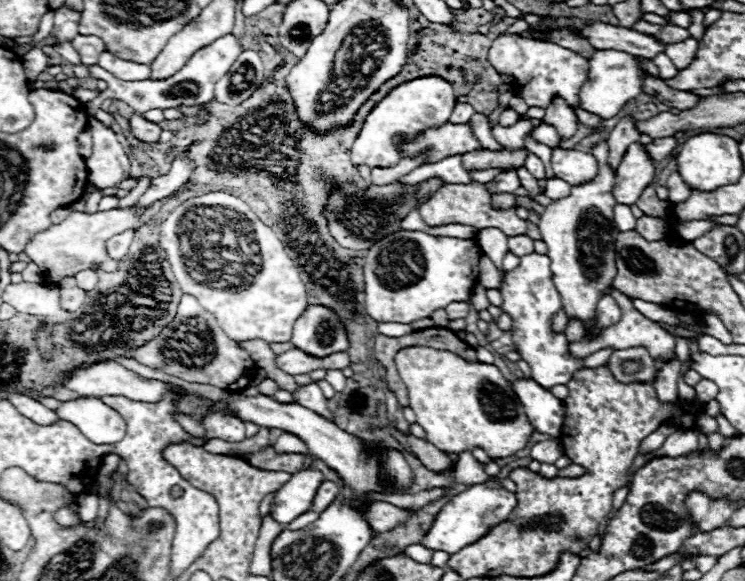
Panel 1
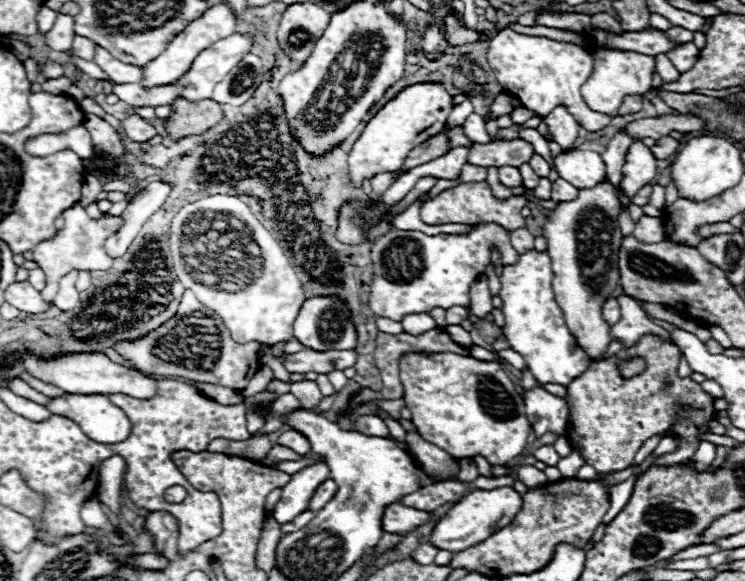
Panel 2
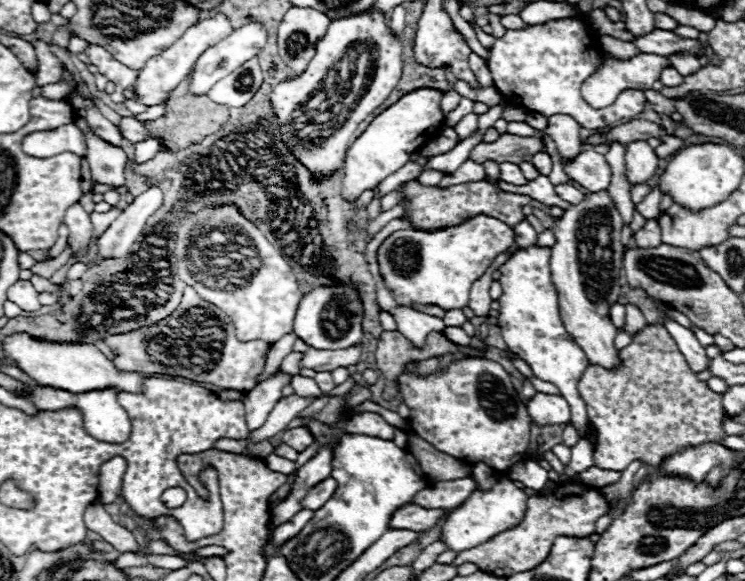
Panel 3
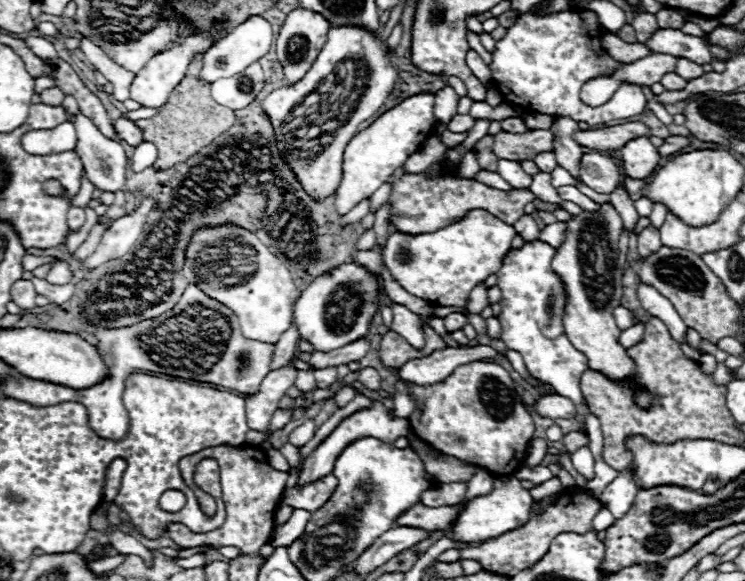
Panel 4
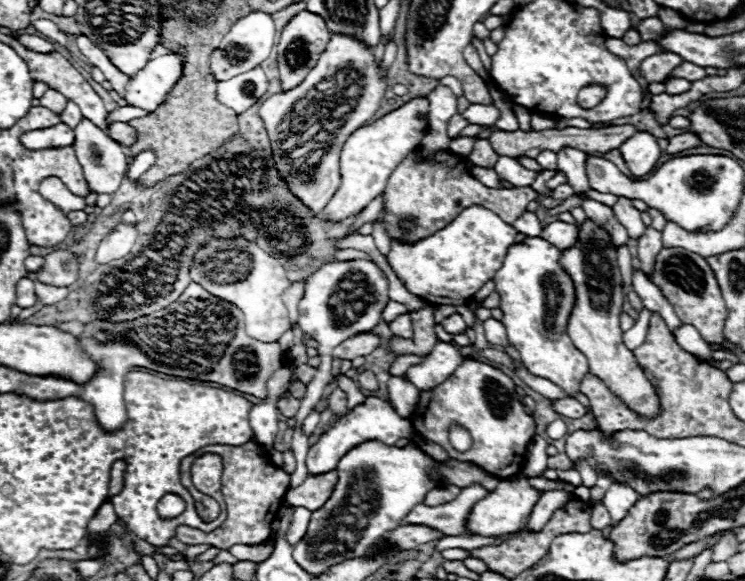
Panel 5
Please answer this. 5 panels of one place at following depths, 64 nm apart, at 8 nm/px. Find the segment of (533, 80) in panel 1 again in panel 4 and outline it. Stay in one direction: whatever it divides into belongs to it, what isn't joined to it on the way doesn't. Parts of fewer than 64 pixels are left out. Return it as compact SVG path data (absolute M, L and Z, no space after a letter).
M572 10L572 12L542 16L542 18L536 18L530 14L520 14L518 22L512 28L508 28L508 32L502 40L496 42L496 50L492 52L492 62L490 62L494 86L504 94L506 102L510 102L510 104L516 102L528 110L548 114L548 116L568 116L576 122L586 122L590 128L604 126L604 122L610 122L610 120L632 118L632 116L642 114L646 108L646 96L640 86L628 84L628 82L622 84L622 88L618 88L616 94L604 106L590 108L590 106L582 104L582 100L580 100L580 88L586 80L598 78L604 72L610 72L616 66L620 66L620 62L610 58L606 54L606 50L600 46L602 34L598 30L596 20L598 18L592 10Z

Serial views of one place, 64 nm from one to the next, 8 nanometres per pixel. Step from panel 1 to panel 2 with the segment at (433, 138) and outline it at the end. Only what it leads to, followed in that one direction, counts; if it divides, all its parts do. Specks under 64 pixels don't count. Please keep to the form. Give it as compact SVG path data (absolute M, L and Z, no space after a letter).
M454 126L454 128L444 128L446 136L448 136L448 142L450 142L450 150L454 148L462 148L462 146L474 146L474 142L464 134L464 128L462 126Z

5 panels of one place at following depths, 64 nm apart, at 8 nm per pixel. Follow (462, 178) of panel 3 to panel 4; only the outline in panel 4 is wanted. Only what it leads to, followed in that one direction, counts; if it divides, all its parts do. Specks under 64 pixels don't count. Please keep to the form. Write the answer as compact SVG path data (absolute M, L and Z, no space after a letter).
M473 152L465 154L462 162L456 168L456 176L458 178L466 178L466 180L474 180L476 174L481 170Z

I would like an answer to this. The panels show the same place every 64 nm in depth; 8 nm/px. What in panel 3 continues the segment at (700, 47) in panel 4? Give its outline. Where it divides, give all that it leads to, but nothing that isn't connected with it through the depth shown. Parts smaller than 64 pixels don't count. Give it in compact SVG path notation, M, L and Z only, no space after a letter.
M652 30L650 34L634 36L630 40L630 44L640 48L640 52L662 52L662 56L668 56L668 54L674 54L674 52L680 52L680 50L700 52L696 40L680 38L672 30Z

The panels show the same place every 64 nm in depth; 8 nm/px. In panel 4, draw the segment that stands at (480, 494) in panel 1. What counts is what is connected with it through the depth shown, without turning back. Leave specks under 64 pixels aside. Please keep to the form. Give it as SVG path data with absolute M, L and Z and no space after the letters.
M512 474L502 476L496 480L494 490L490 494L476 496L474 500L464 504L464 508L460 510L460 514L452 526L452 540L462 542L462 544L478 544L478 542L496 538L504 532L516 530L528 522L532 502L534 500L532 500L530 492L520 486L520 480L516 480Z

